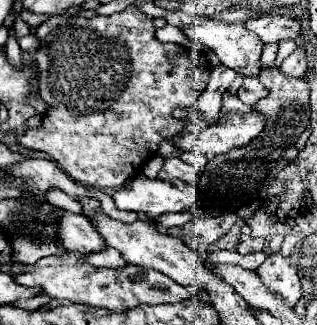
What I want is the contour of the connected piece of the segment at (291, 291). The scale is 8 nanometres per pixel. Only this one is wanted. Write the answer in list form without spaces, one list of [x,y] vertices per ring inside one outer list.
[[[273,252],[259,268],[257,274],[261,276],[263,284],[279,296],[283,302],[295,306],[301,298],[301,284],[295,268],[287,258],[281,256],[281,252]]]

